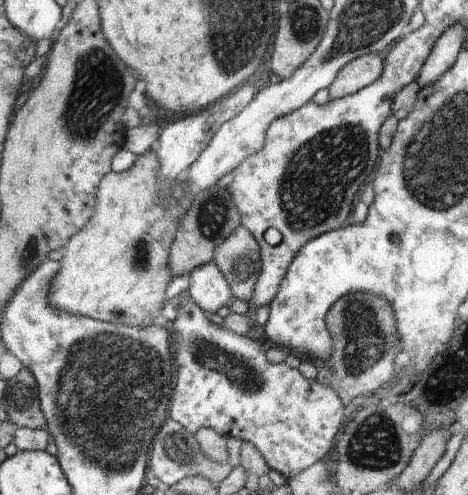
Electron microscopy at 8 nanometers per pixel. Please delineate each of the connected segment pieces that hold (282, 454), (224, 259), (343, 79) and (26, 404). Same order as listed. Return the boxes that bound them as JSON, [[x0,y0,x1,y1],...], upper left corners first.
[[168,290,345,479],[215,225,261,302],[329,53,383,101],[2,368,46,429]]

